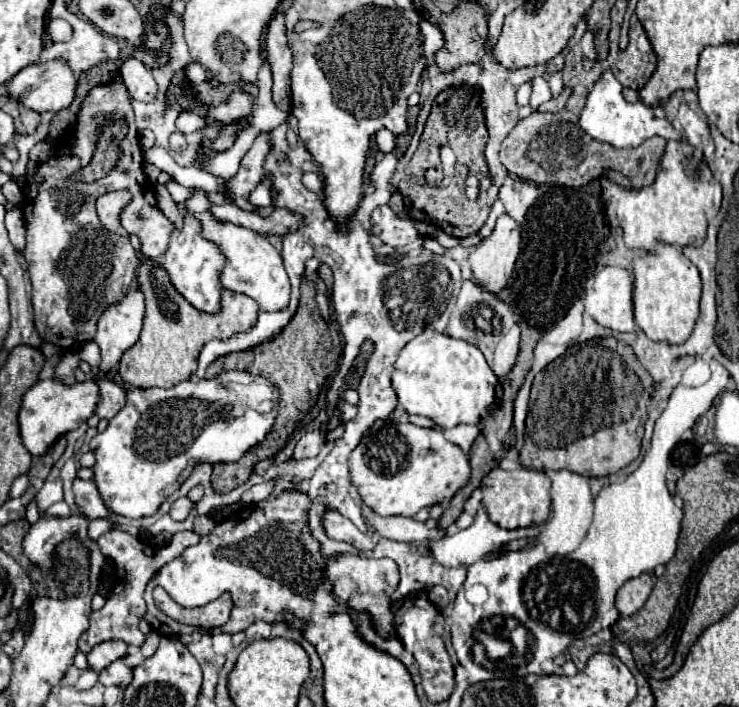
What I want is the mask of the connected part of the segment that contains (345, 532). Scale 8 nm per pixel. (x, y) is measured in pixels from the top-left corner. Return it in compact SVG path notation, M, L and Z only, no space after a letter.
M326 510L322 516L322 526L328 538L342 540L346 544L352 544L358 550L370 550L374 546L374 540L370 540L366 534L362 534L348 518L344 518L336 510Z

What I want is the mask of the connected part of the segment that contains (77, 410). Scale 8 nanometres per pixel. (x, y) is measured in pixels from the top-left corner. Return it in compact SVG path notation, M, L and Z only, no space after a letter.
M56 378L52 380L38 380L22 398L20 408L20 434L22 444L32 456L44 454L62 434L80 426L80 422L88 420L100 402L100 388L94 380L64 384Z

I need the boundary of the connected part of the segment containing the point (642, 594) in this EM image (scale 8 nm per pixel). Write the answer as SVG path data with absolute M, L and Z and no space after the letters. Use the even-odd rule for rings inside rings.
M640 574L638 578L628 580L616 594L616 608L622 616L636 614L644 602L648 600L652 586L654 586L654 574Z

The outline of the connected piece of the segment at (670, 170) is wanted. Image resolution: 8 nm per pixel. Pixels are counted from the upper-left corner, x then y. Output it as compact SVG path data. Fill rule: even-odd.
M680 140L666 144L654 184L640 190L624 190L616 182L600 178L600 186L610 226L614 226L620 236L624 234L626 248L642 252L654 252L658 244L702 246L706 238L708 212L712 208L716 216L722 202L720 182L712 176L704 154Z

